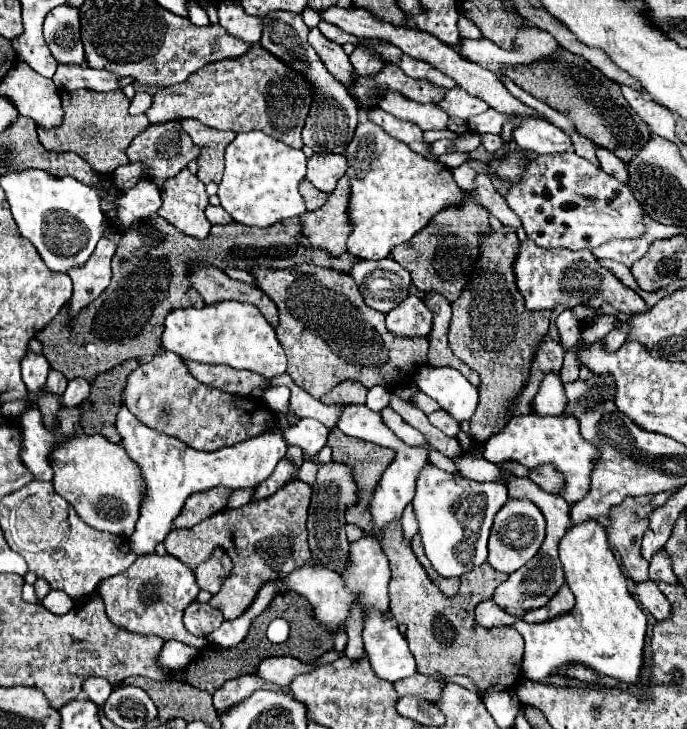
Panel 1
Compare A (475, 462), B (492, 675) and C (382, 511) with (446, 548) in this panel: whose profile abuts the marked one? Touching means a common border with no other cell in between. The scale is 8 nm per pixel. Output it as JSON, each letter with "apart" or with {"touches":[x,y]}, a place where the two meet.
{"A":{"touches":[478,481]},"B":{"touches":[473,568]},"C":{"touches":[415,482]}}

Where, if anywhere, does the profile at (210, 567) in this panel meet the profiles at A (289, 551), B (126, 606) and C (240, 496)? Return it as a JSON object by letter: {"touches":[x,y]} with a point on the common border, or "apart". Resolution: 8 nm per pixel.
{"A":{"touches":[230,560]},"B":{"touches":[195,580]},"C":"apart"}

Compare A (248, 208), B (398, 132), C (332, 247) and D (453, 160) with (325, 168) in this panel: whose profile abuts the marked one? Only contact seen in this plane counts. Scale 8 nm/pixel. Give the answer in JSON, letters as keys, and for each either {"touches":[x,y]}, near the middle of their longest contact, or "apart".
{"A":{"touches":[305,167]},"B":"apart","C":{"touches":[336,184]},"D":"apart"}

